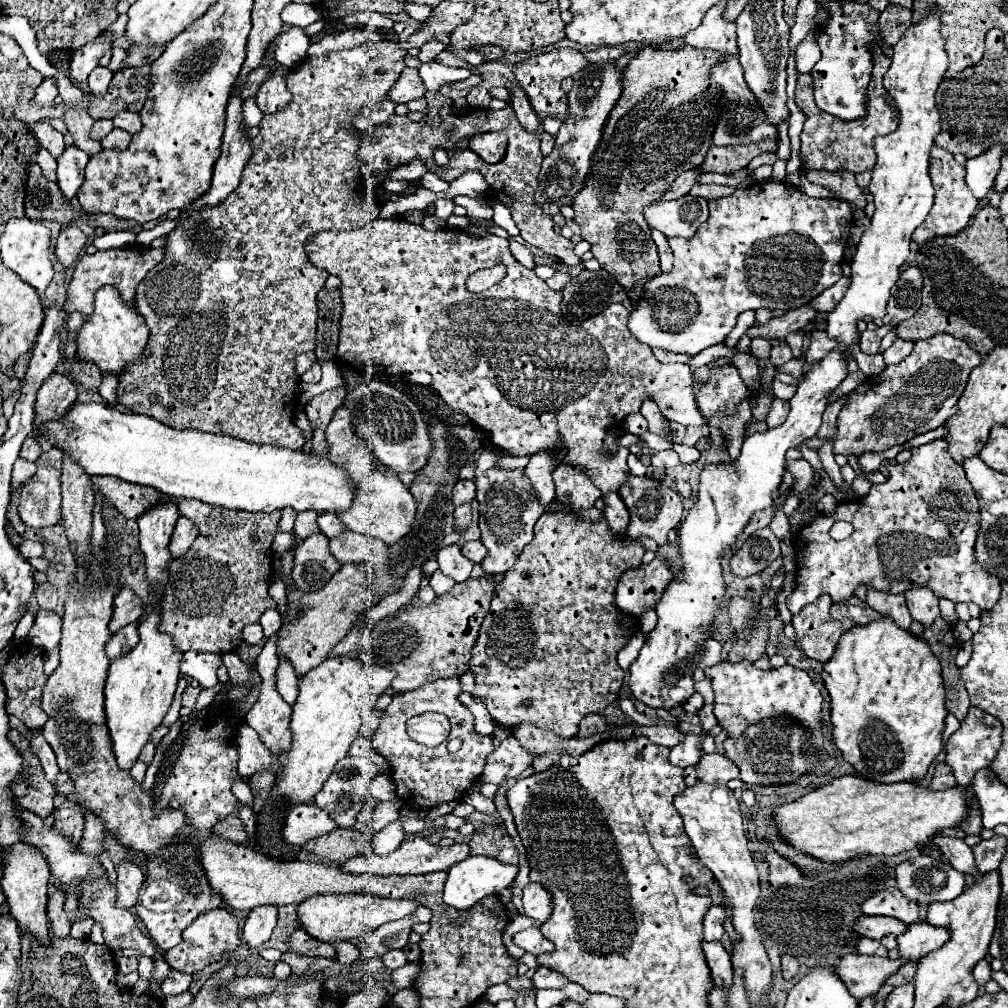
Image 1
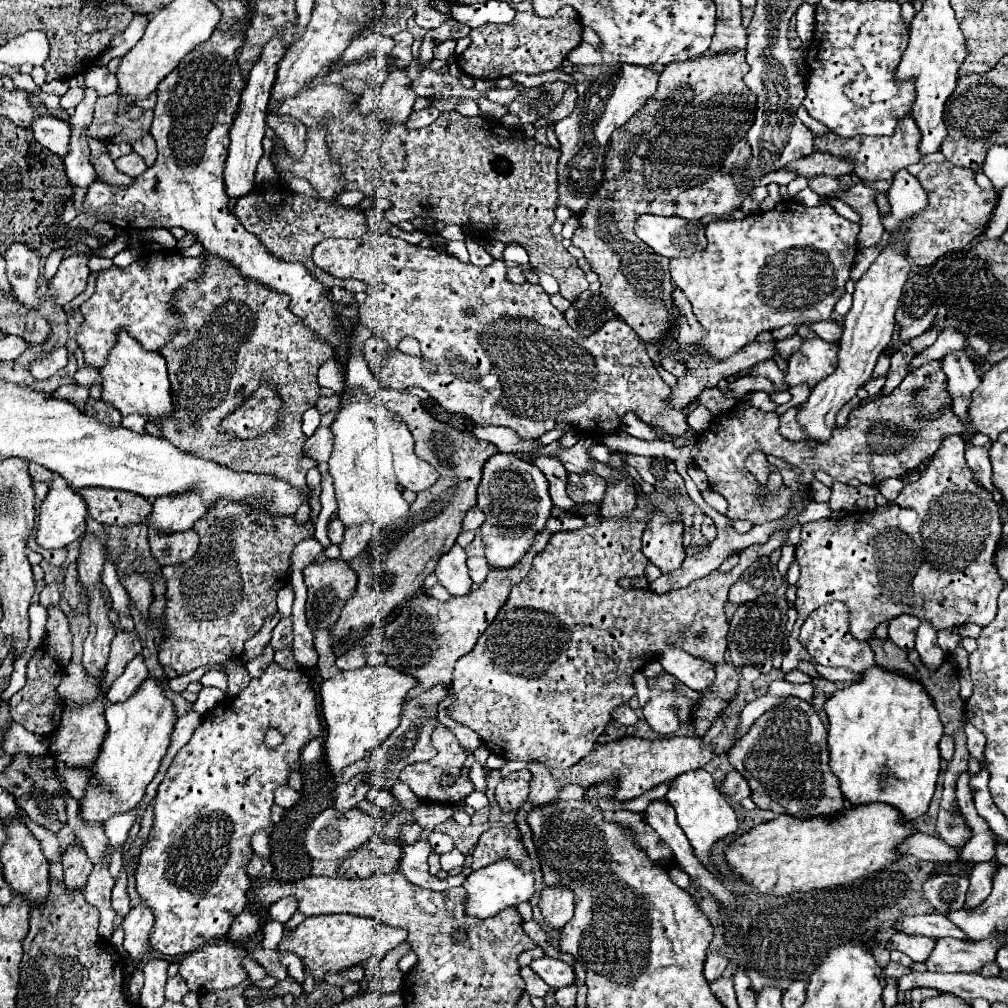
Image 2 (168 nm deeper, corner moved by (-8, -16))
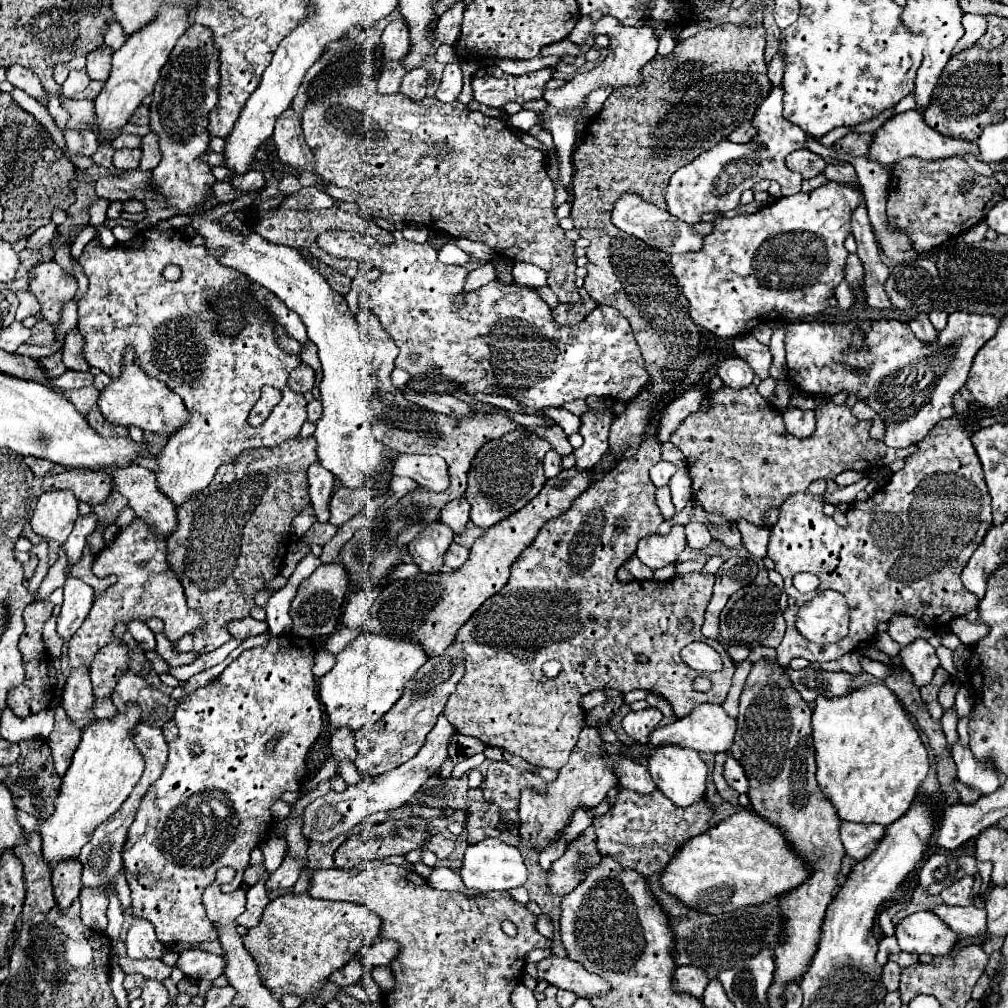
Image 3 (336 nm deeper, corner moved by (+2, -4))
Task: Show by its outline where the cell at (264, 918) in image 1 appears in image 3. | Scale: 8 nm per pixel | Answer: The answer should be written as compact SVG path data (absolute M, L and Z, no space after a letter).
M290 856L284 858L284 862L280 864L280 868L266 880L266 892L272 894L276 890L288 890L294 886L294 882L298 880L300 876L300 870L302 870L302 862L300 860L294 860Z

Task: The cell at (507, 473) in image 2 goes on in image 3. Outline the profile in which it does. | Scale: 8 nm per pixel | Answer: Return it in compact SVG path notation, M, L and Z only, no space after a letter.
M508 432L502 438L490 440L484 444L476 458L472 460L472 468L468 472L468 490L464 498L470 502L470 520L486 532L490 526L506 520L516 510L524 508L544 486L546 478L542 472L544 454L550 450L550 444L538 436L530 436L524 432Z

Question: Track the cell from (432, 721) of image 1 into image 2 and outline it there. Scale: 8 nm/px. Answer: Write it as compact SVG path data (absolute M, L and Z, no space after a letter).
M434 686L432 690L426 690L424 694L410 698L404 702L404 710L402 710L402 722L400 726L384 740L384 744L378 744L378 748L372 752L370 756L370 770L356 774L350 782L340 784L336 788L336 800L334 800L334 808L338 810L350 810L356 808L356 804L360 800L366 798L366 794L374 788L380 790L390 790L394 786L394 782L398 780L398 774L402 772L404 766L408 764L416 764L416 762L426 762L430 758L436 756L436 748L432 746L430 734L434 732L434 724L436 724L436 712L440 702L450 694L448 686Z

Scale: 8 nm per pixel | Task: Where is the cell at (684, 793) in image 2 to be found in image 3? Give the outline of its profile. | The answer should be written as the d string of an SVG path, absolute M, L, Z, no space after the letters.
M676 744L660 746L650 756L648 770L652 774L652 780L660 788L660 792L664 792L664 796L668 800L672 800L672 804L676 804L680 808L690 808L692 804L702 802L704 796L706 796L708 766L704 764L704 760L694 750L688 750L688 748L682 748L682 746L676 746Z

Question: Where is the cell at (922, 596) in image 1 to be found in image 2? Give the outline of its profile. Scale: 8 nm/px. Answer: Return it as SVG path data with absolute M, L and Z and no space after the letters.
M920 624L918 636L916 636L916 650L920 654L920 662L930 668L932 672L938 670L946 658L942 648L936 642L936 630L930 628L930 624Z

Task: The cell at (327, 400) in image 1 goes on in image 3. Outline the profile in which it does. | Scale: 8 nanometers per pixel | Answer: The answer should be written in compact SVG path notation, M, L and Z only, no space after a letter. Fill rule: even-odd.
M296 436L276 448L250 448L248 452L242 452L236 462L222 464L216 470L216 476L206 490L198 492L186 504L178 506L178 522L180 524L178 524L178 530L166 540L166 560L172 570L176 568L176 560L186 562L182 574L178 572L178 576L180 576L178 580L184 586L188 606L204 616L204 626L198 628L196 632L190 632L188 636L182 636L180 640L176 640L176 644L172 644L174 652L178 652L178 654L212 652L232 638L232 634L228 632L228 624L232 620L242 620L242 618L250 616L256 592L264 590L266 584L278 576L278 572L284 564L284 558L288 552L292 520L306 506L310 506L306 470L316 460L318 460L318 456L316 456L316 438L314 436L308 436L308 438ZM284 470L288 470L288 472L284 472ZM208 546L212 546L212 556L206 554ZM198 566L204 566L204 568L198 570Z

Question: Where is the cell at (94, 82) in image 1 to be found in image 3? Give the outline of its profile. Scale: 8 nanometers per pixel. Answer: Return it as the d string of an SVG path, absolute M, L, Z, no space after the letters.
M102 46L94 52L90 52L88 56L88 62L86 62L86 72L92 80L108 80L108 74L110 74L110 60L112 60L112 50L108 46Z

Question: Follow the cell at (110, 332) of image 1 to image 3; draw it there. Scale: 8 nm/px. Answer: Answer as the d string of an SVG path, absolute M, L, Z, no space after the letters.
M128 348L124 358L122 358L122 372L116 380L112 380L106 388L100 390L100 400L98 408L104 414L104 418L112 424L122 424L122 426L138 426L142 430L150 430L156 434L174 434L186 420L188 420L188 410L184 408L184 402L180 396L176 396L162 380L156 380L148 376L134 358L134 348Z

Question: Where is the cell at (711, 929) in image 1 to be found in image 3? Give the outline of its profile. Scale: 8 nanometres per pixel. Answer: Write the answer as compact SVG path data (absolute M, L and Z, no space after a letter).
M680 966L676 970L676 980L680 984L678 990L694 996L702 996L708 984L708 974L704 968L698 968L698 966Z

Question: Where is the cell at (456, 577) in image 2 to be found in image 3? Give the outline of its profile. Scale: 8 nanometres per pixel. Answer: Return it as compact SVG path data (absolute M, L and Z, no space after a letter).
M436 522L434 526L422 530L420 536L408 544L410 556L414 556L414 562L422 572L440 574L444 566L444 552L452 544L452 538L454 532L446 524Z

